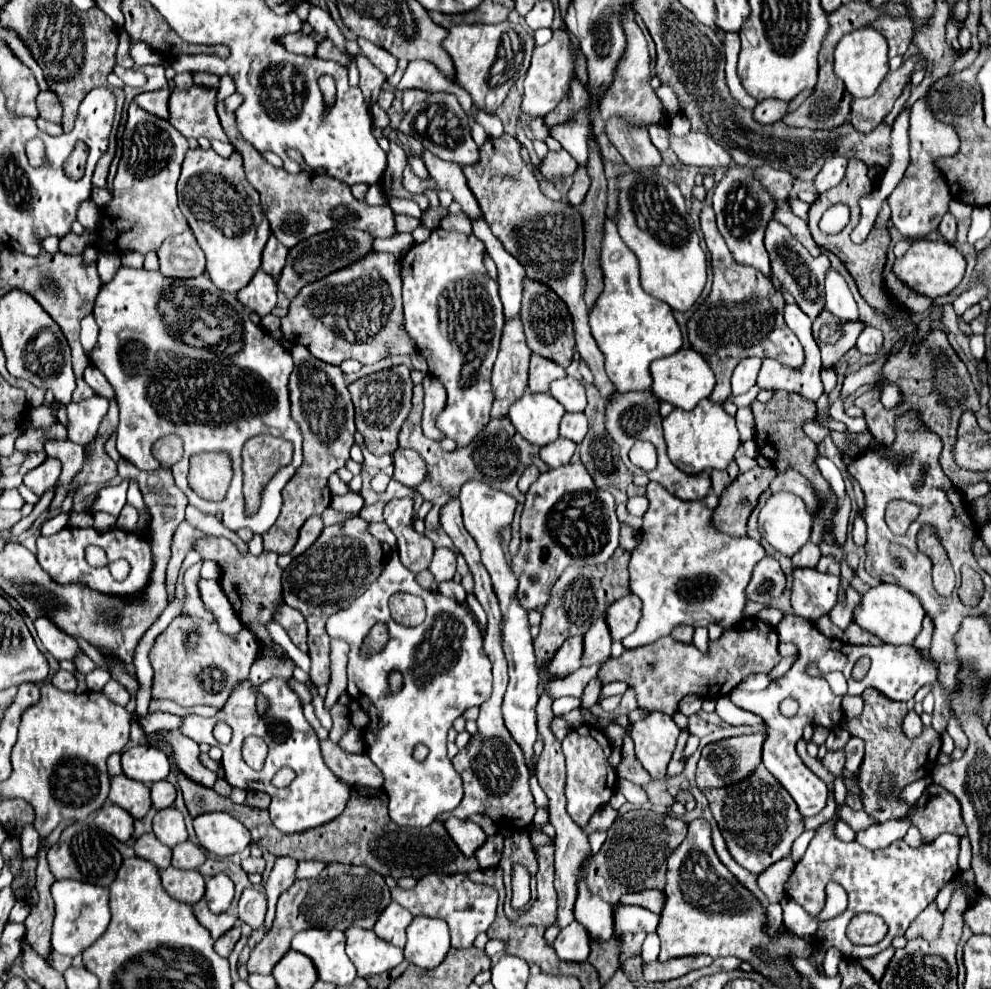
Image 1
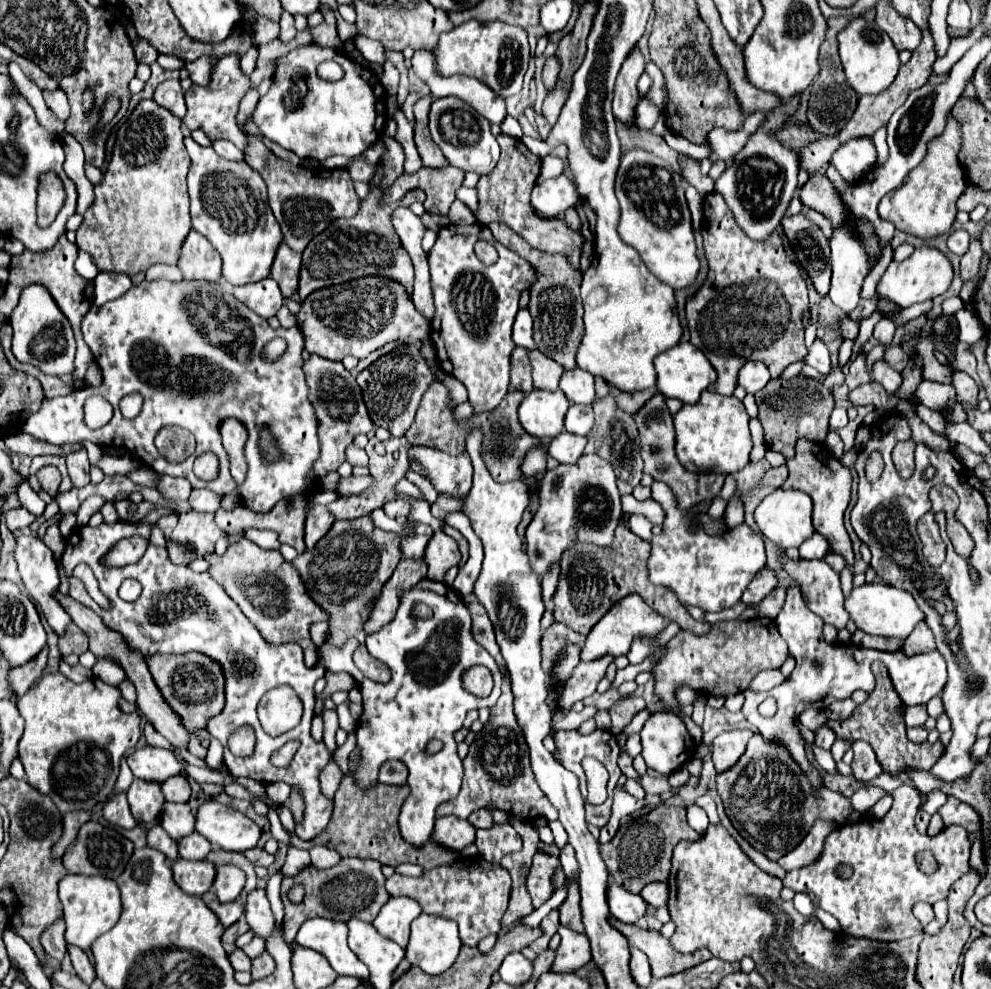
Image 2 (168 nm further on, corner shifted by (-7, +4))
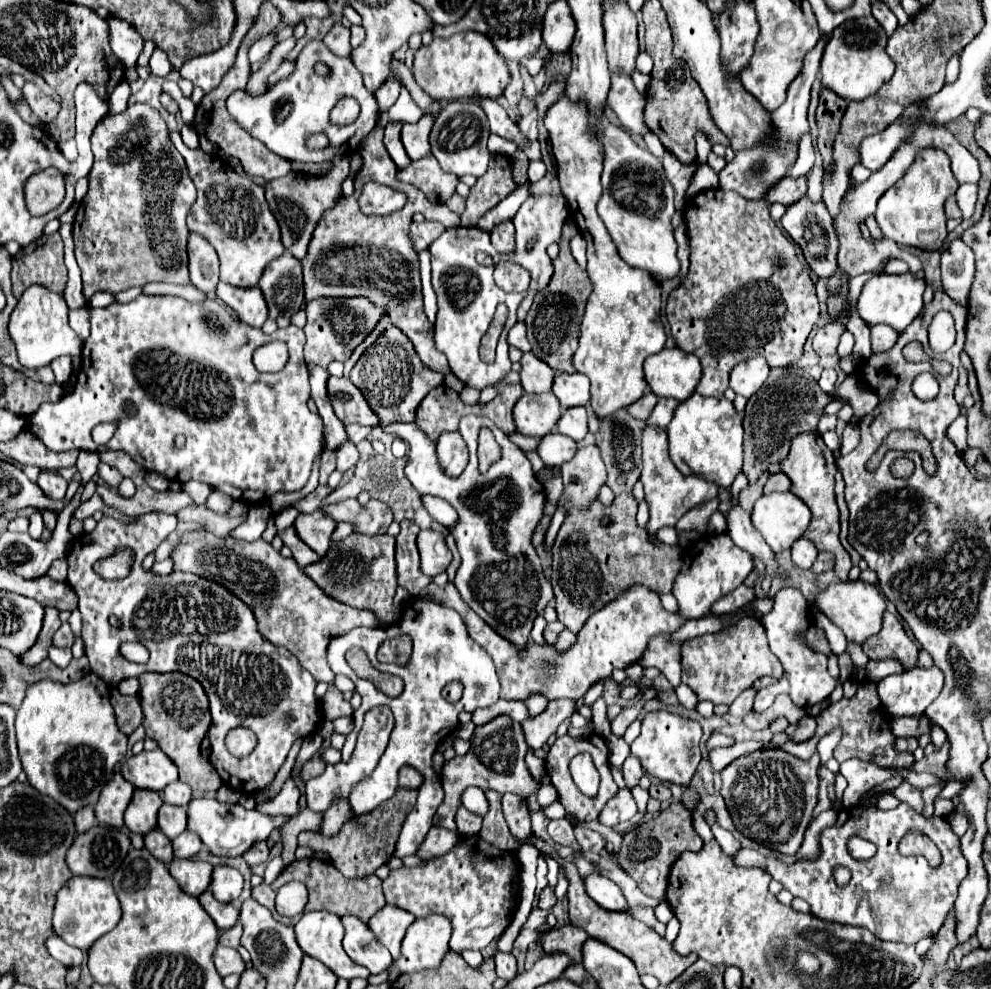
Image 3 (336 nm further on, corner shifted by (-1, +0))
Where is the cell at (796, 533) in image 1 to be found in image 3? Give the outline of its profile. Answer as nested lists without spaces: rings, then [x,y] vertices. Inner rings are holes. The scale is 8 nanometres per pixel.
[[[794,493],[762,495],[752,509],[752,523],[774,553],[800,539],[810,523],[810,509]]]

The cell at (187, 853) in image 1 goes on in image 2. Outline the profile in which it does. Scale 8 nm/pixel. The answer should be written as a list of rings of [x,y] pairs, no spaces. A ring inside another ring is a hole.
[[[190,833],[188,837],[178,841],[178,853],[182,859],[192,859],[192,861],[200,861],[206,859],[202,855],[208,855],[212,851],[212,845],[208,843],[206,837],[202,837],[200,833]]]

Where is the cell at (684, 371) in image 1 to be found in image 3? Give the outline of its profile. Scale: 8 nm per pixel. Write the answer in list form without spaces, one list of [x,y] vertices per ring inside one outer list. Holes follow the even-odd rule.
[[[674,347],[650,355],[644,361],[644,375],[658,397],[684,401],[694,393],[702,377],[702,367],[698,357]]]

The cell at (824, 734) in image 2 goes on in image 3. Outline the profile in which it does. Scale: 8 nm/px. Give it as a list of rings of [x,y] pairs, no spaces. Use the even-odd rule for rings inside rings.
[[[804,715],[804,717],[798,721],[792,739],[794,739],[794,741],[806,741],[806,739],[810,739],[810,737],[814,735],[814,729],[816,729],[816,721],[814,721],[814,717]]]

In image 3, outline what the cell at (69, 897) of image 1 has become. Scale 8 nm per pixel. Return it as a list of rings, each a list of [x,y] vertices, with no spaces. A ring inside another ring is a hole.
[[[74,876],[58,891],[56,897],[54,933],[62,937],[68,945],[74,945],[82,951],[88,951],[96,939],[112,931],[120,921],[120,903],[108,879]]]

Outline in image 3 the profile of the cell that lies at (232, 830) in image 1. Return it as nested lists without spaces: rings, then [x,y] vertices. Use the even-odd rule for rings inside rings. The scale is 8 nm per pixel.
[[[192,799],[188,805],[188,829],[198,833],[202,843],[210,849],[212,855],[218,857],[238,857],[244,855],[250,845],[258,839],[266,839],[270,831],[280,829],[290,817],[288,815],[276,815],[274,819],[268,817],[266,813],[260,813],[256,809],[244,809],[242,805],[232,805],[232,803],[220,803],[216,799]]]

